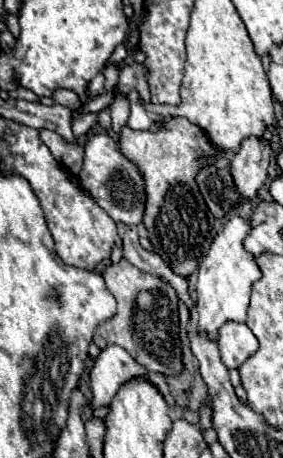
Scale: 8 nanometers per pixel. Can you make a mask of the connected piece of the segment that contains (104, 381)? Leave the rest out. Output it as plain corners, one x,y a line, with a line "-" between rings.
108,346
96,358
92,374
90,374
92,410
110,404
110,400
116,396
118,388
132,378
144,378
150,384
154,384
158,388
158,392
166,398
168,406
176,408
176,402
170,394
170,388
168,388
164,376
150,372
144,366
140,366
124,348

